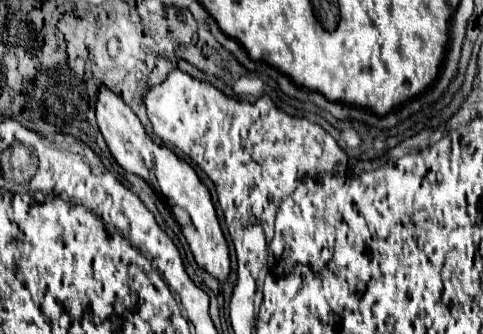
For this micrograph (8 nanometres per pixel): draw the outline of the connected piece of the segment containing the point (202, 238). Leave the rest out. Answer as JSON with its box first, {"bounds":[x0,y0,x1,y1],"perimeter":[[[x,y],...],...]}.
{"bounds":[95,85,231,283],"perimeter":[[[101,85],[99,93],[97,93],[95,117],[97,117],[97,125],[103,133],[105,143],[109,147],[109,151],[113,153],[115,161],[127,173],[135,173],[135,175],[143,177],[155,191],[159,191],[167,199],[167,203],[171,207],[181,207],[189,213],[193,227],[181,227],[181,229],[183,229],[183,235],[185,235],[185,239],[187,239],[187,243],[193,251],[193,257],[195,257],[197,265],[203,267],[205,271],[209,271],[217,281],[227,283],[227,279],[231,275],[229,245],[227,245],[227,239],[221,231],[211,195],[209,195],[207,187],[199,181],[193,167],[189,167],[185,161],[181,161],[167,147],[161,147],[157,143],[153,143],[151,137],[145,133],[145,129],[143,129],[141,121],[137,119],[137,115],[131,111],[131,107],[127,107],[123,103],[123,99],[119,99],[105,85]]]}

